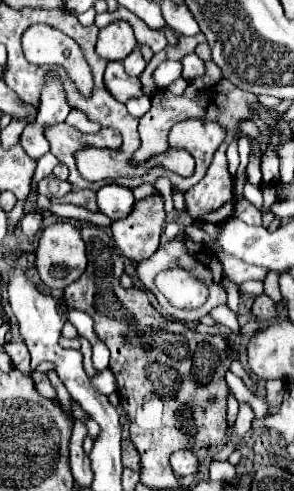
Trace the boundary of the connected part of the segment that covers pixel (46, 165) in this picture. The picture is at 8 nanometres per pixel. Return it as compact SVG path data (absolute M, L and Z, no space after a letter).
M46 152L42 158L38 158L38 166L36 166L36 174L34 174L34 182L40 182L42 178L46 178L48 174L52 174L52 168L58 164L58 160Z

